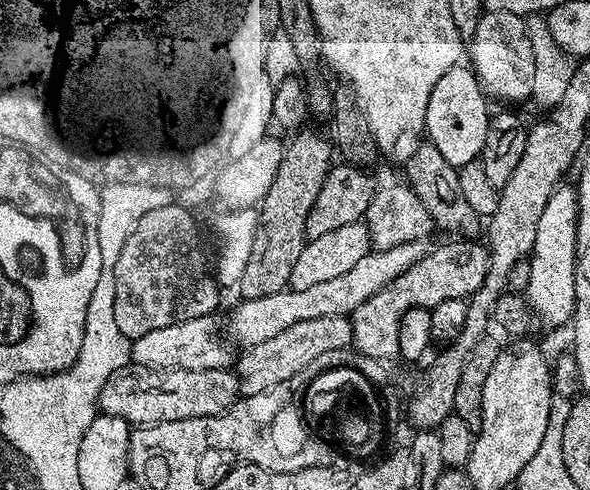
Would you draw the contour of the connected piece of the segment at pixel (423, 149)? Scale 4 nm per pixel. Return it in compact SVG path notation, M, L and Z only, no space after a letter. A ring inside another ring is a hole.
M429 141L419 142L417 149L412 153L412 157L405 160L406 167L405 182L414 190L416 197L428 209L430 220L434 222L435 228L440 232L451 231L454 237L474 237L478 231L480 216L468 205L464 198L463 191L460 190L460 177L458 168L449 164L444 159L443 154L436 145Z

